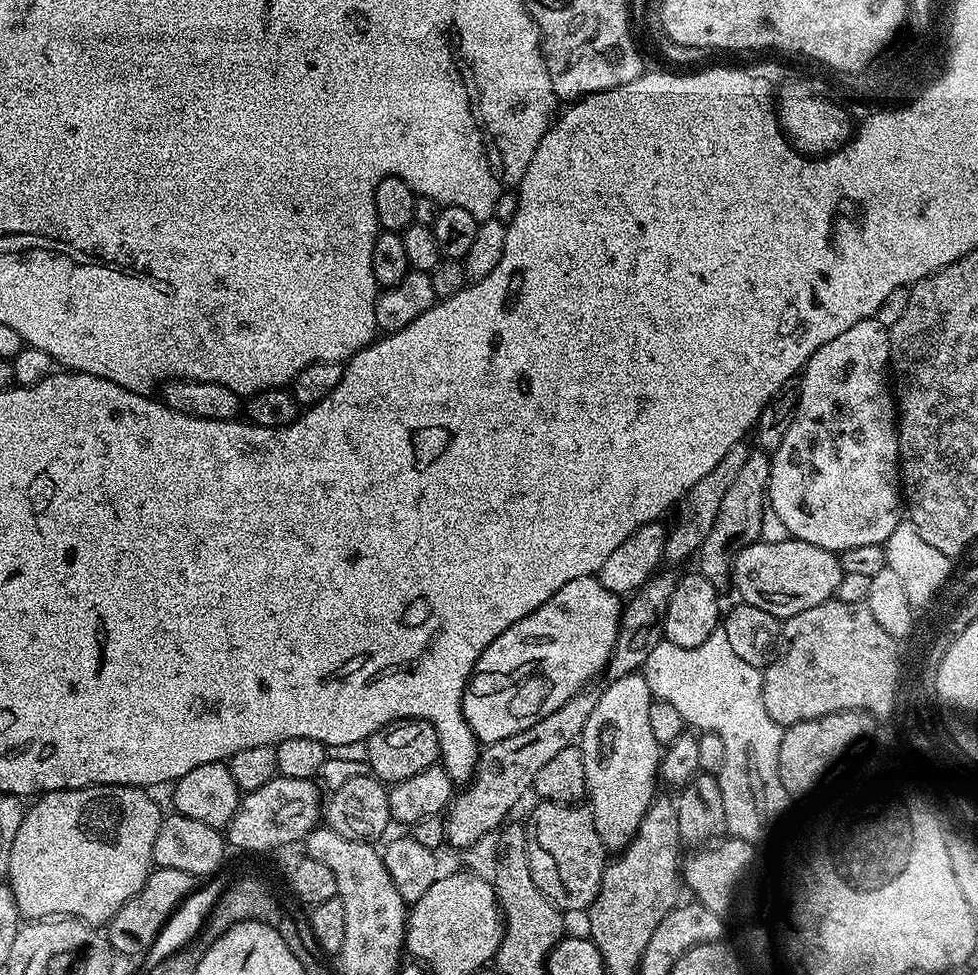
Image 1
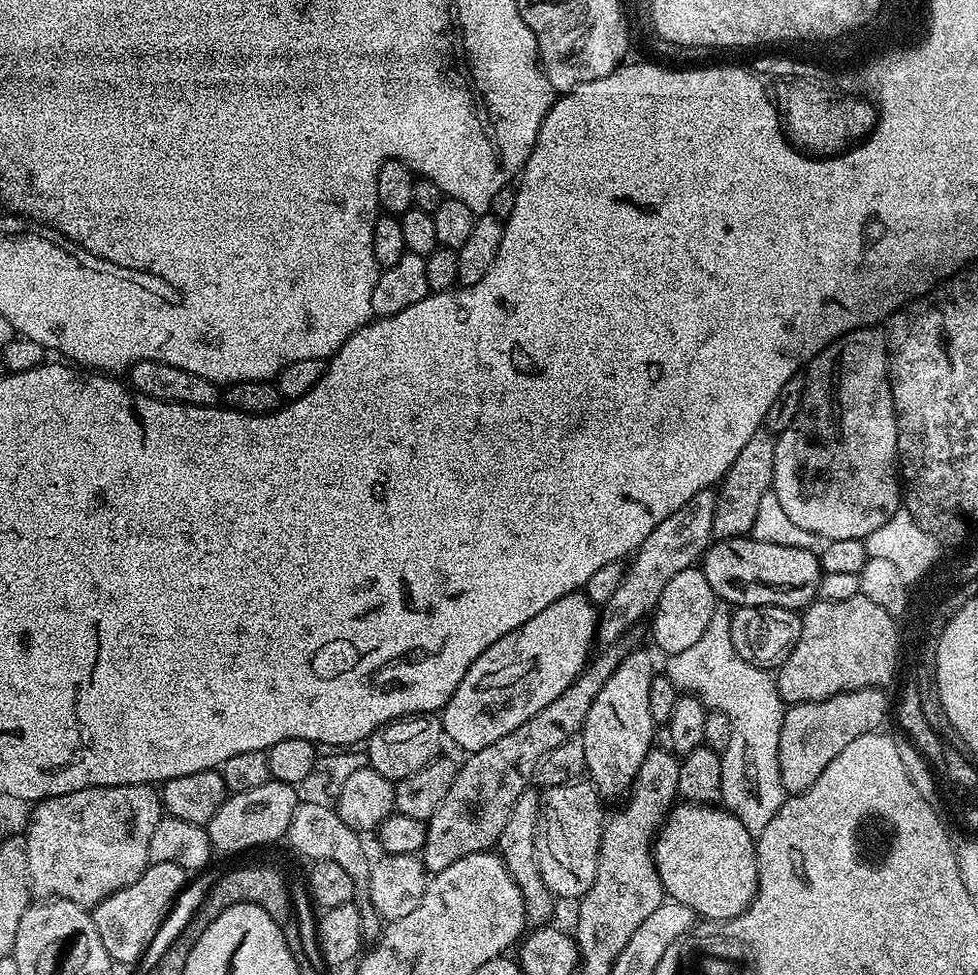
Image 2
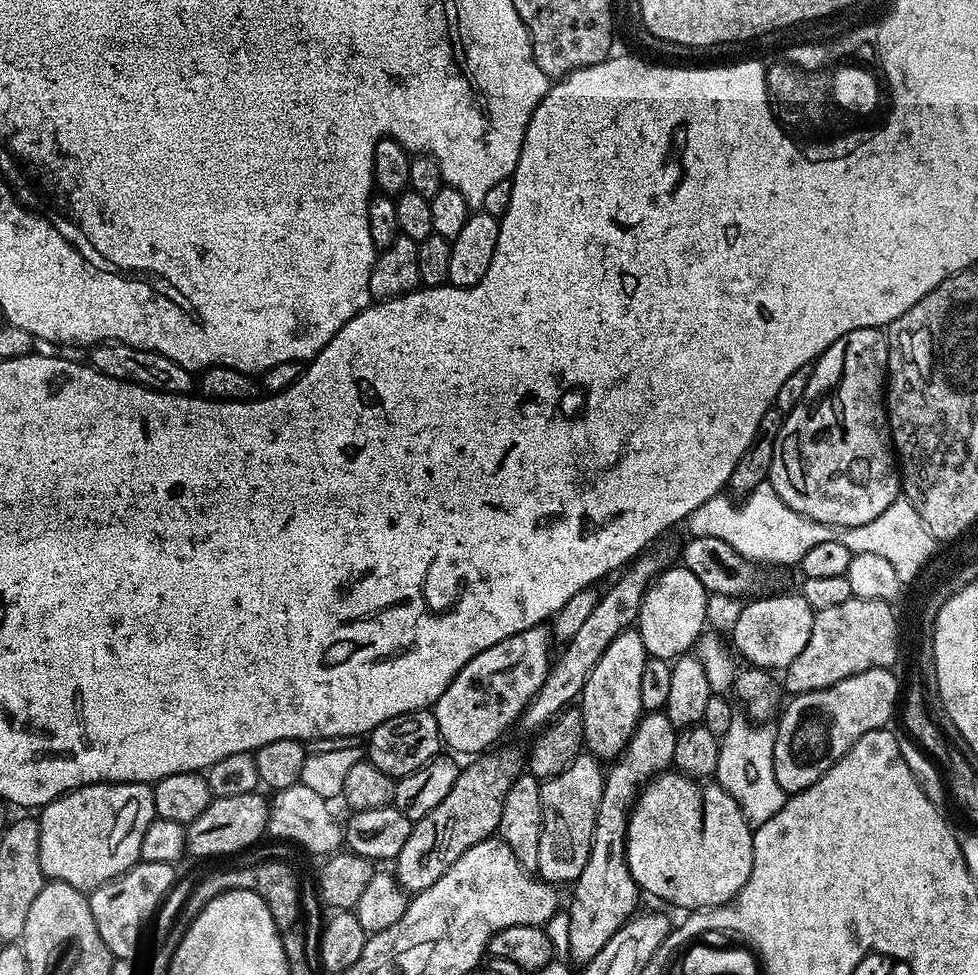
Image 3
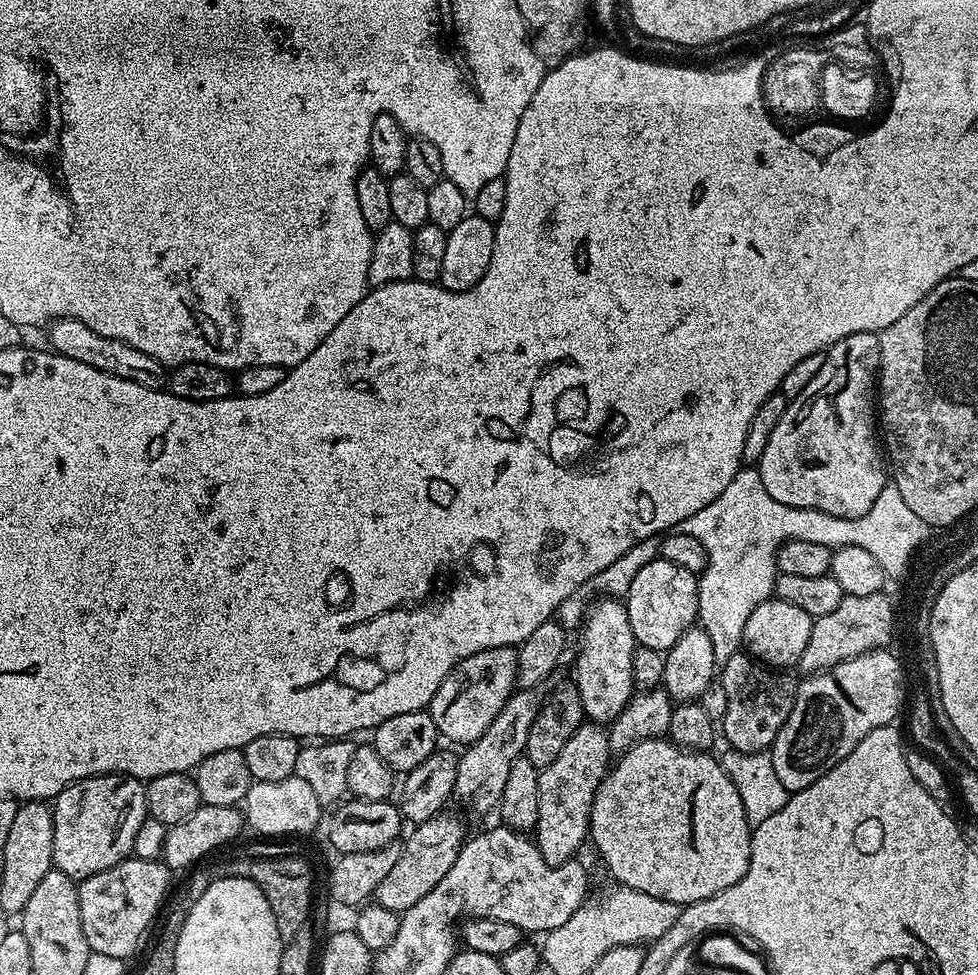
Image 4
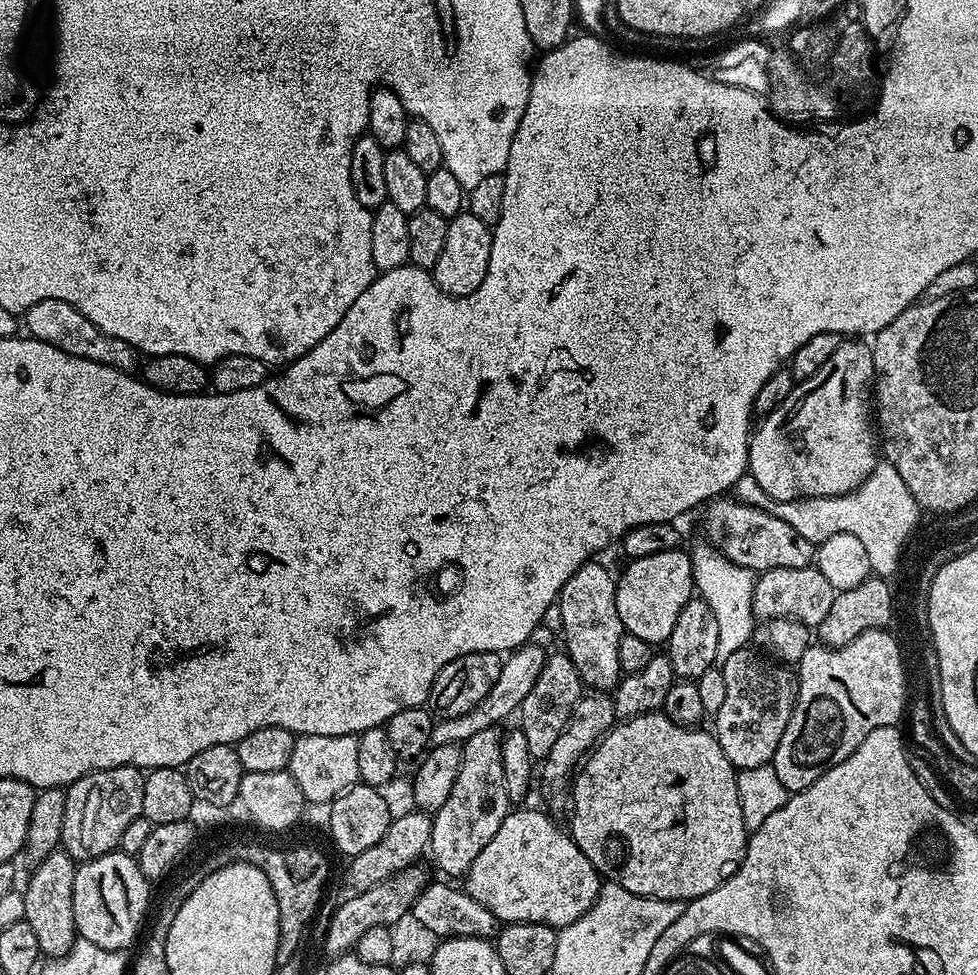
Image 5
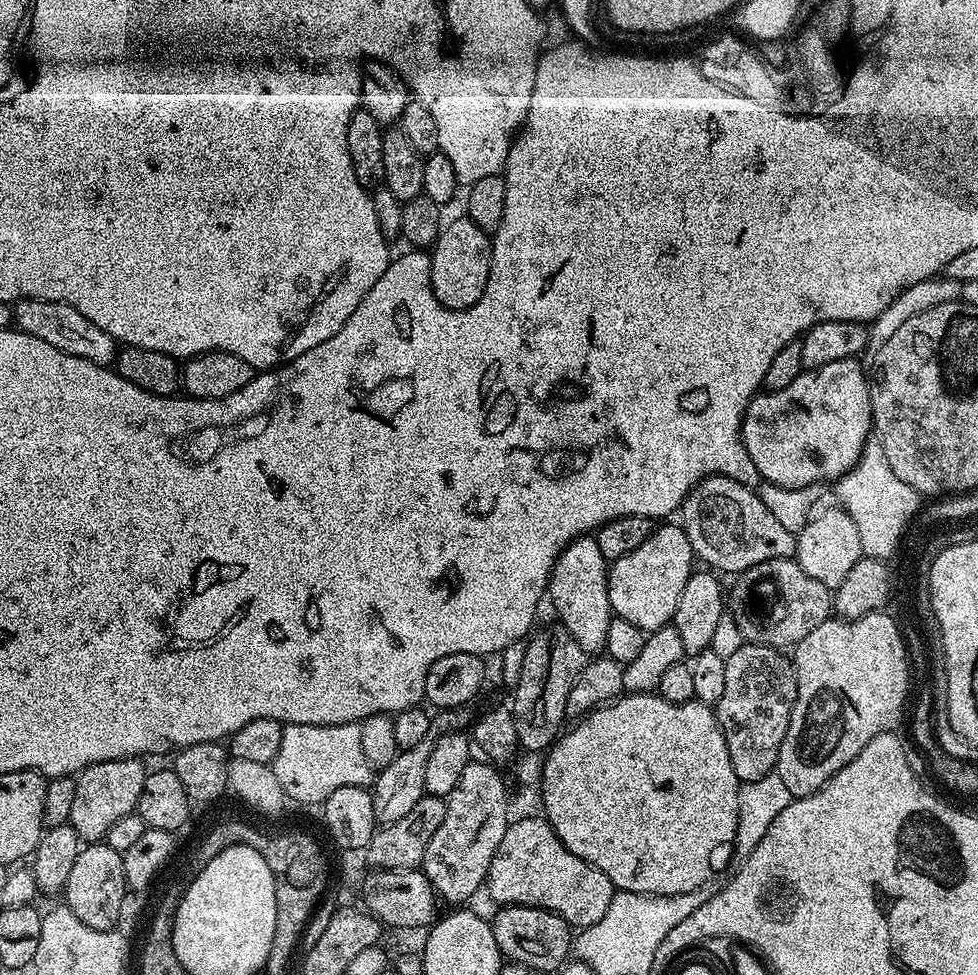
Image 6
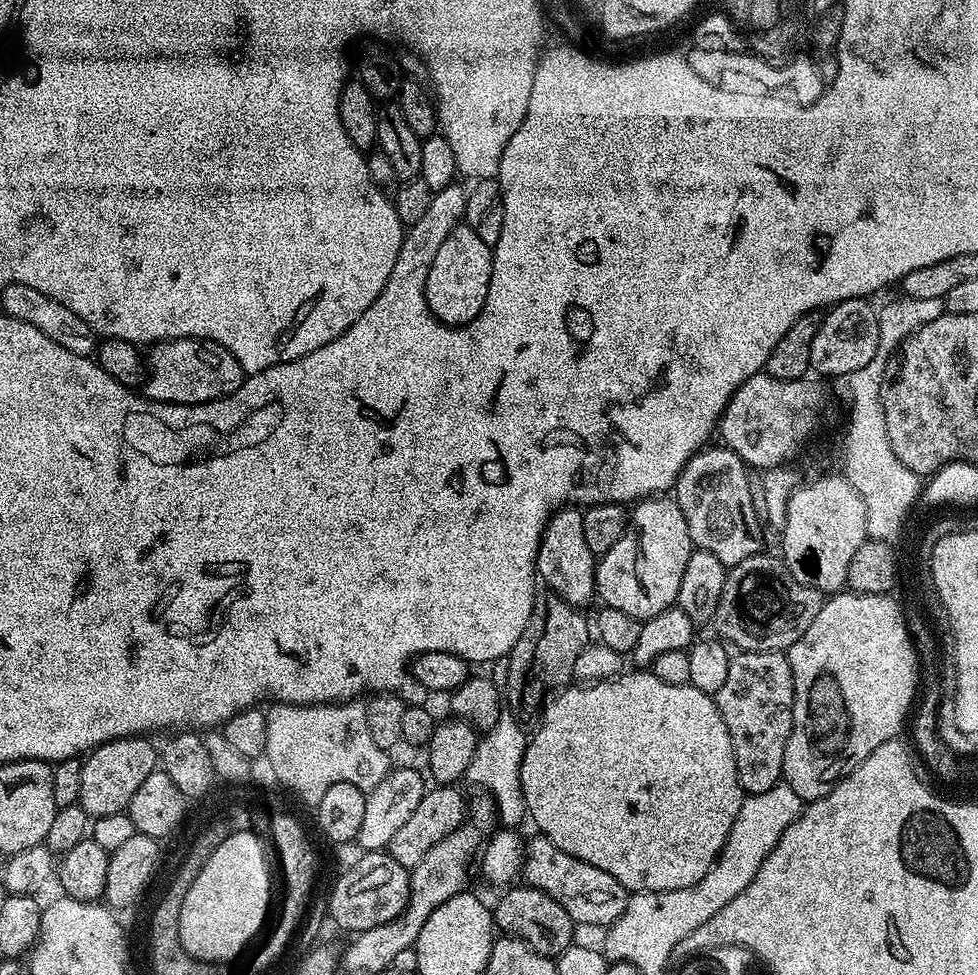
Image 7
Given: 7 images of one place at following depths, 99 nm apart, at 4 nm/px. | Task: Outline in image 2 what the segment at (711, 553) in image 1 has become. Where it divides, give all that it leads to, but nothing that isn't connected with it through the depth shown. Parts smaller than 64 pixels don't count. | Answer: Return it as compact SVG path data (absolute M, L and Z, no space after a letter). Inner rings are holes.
M761 430L751 436L750 442L742 446L734 466L718 485L716 509L714 510L713 537L730 540L734 536L746 536L751 533L758 513L758 504L762 496L770 491L774 478L774 454L776 453L776 436L767 430Z

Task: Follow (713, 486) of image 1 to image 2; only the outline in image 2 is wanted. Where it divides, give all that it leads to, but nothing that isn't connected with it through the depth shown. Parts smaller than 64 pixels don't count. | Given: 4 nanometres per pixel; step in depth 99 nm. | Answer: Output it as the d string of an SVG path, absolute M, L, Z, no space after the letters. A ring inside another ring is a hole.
M715 487L706 490L698 490L698 494L694 494L694 498L690 498L690 502L686 502L686 506L682 506L678 510L674 510L674 514L670 514L666 518L662 518L662 522L658 522L658 526L654 526L654 530L650 530L650 538L646 538L646 542L642 542L642 546L637 548L631 557L624 575L618 582L618 588L611 594L609 600L602 605L598 612L596 622L596 638L601 645L620 643L628 632L633 631L637 626L636 623L640 619L647 617L653 611L658 602L658 598L662 594L662 590L666 590L666 586L677 574L682 574L682 570L693 567L708 551L708 545L713 543L712 527L714 526L714 510L716 509Z

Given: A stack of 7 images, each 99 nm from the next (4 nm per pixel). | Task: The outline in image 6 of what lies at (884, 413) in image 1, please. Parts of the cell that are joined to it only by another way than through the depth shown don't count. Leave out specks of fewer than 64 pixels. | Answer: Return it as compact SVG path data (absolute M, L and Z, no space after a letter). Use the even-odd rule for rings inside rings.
M842 358L838 362L830 362L821 368L801 372L798 378L794 378L794 382L790 382L790 386L786 386L782 390L778 390L777 392L764 390L752 397L752 400L748 403L748 409L744 412L744 425L740 428L740 436L744 439L744 445L750 454L750 458L754 458L754 466L758 466L761 481L777 484L778 487L784 488L820 486L823 480L829 480L829 482L839 480L841 476L845 476L860 461L860 454L864 449L864 445L868 443L874 432L870 376L866 371L865 365L863 368L859 364L860 362L856 358Z

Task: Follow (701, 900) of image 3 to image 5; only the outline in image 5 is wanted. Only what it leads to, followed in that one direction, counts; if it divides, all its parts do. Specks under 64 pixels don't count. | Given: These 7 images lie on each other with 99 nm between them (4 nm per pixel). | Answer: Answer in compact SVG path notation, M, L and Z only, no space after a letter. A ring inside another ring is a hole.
M660 710L647 712L641 716L629 716L612 725L612 729L588 753L582 767L575 773L570 785L570 797L572 796L570 835L578 850L582 850L586 858L590 858L590 862L605 881L621 884L623 888L630 890L630 894L687 902L694 898L702 898L702 894L710 894L710 890L722 886L722 882L726 882L726 878L730 878L738 870L746 854L750 829L745 826L742 818L742 802L738 798L736 781L737 769L733 768L726 754L722 754L722 746L718 746L715 735L711 731L703 732L702 729L700 726L676 724Z

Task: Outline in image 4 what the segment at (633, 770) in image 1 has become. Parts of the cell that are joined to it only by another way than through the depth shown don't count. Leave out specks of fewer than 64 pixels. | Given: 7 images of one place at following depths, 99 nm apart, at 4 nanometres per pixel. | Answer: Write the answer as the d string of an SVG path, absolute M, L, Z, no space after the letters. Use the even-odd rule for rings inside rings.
M600 598L588 612L584 620L584 629L580 632L580 649L576 652L576 680L574 687L582 698L584 715L589 721L601 726L611 725L612 721L622 714L622 710L634 695L632 683L632 656L636 653L637 643L634 630L630 630L630 618L626 614L623 603L616 598Z

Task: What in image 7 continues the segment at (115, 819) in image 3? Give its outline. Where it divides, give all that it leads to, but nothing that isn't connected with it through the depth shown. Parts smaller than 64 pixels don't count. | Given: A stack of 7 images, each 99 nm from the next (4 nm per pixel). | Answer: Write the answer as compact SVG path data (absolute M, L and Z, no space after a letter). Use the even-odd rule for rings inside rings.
M124 736L120 740L111 740L100 744L87 753L82 763L82 788L78 801L81 810L89 816L118 814L127 809L130 798L151 772L158 768L158 748L144 736Z

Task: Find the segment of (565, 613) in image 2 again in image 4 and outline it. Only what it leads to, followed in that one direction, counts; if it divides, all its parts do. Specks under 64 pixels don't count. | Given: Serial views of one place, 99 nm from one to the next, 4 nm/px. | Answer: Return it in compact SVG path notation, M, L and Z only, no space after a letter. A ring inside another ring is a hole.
M515 647L482 650L456 665L446 682L438 686L438 694L434 694L430 705L437 733L459 746L473 744L482 738L482 734L490 730L490 722L498 718L513 692L517 691L518 670L519 658Z

